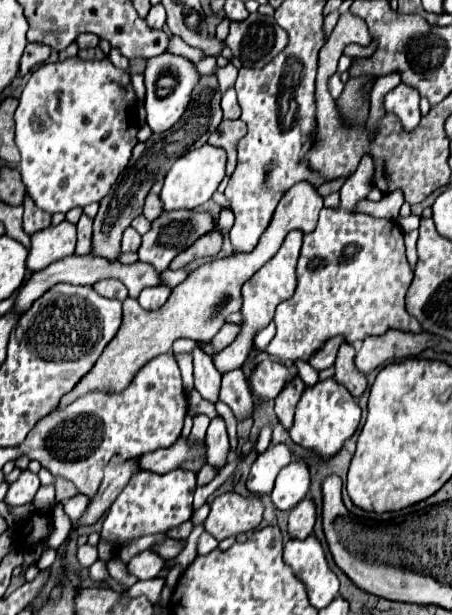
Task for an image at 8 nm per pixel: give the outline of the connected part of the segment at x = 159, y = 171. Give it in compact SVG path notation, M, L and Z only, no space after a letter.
M215 74L201 76L197 86L193 88L189 108L185 108L185 116L181 116L181 120L177 124L173 124L173 128L169 128L169 132L153 134L147 142L141 142L133 148L133 156L131 156L127 168L117 178L117 184L113 184L113 188L109 190L109 196L105 196L99 202L99 212L93 222L93 252L91 254L107 258L107 260L115 260L119 256L121 234L131 224L131 220L141 214L143 200L149 194L153 182L157 178L165 178L165 174L169 172L173 162L179 156L183 156L187 150L201 148L207 142L207 138L211 134L211 116L213 116L213 128L217 128L221 124L223 118L221 118L219 102L221 102L221 90L217 84L217 76Z

